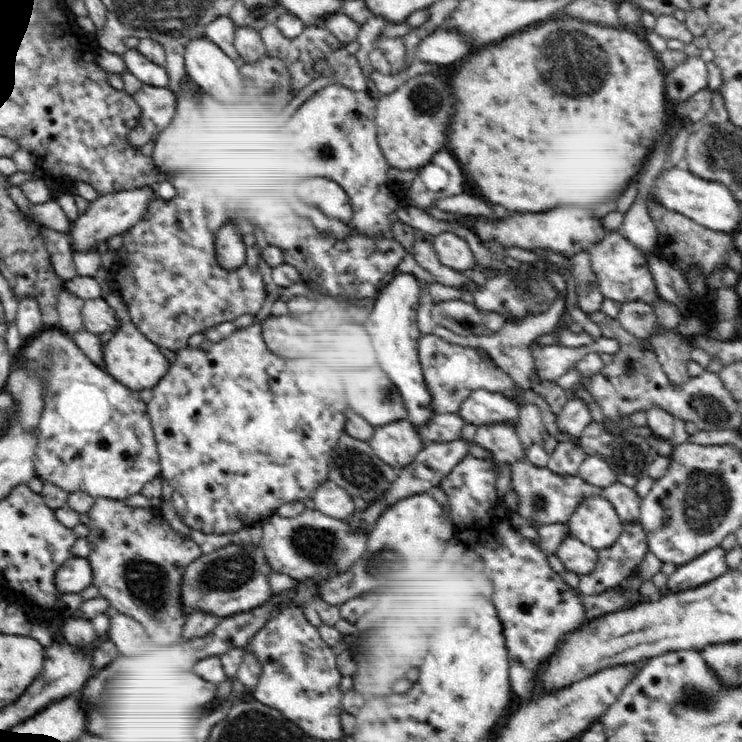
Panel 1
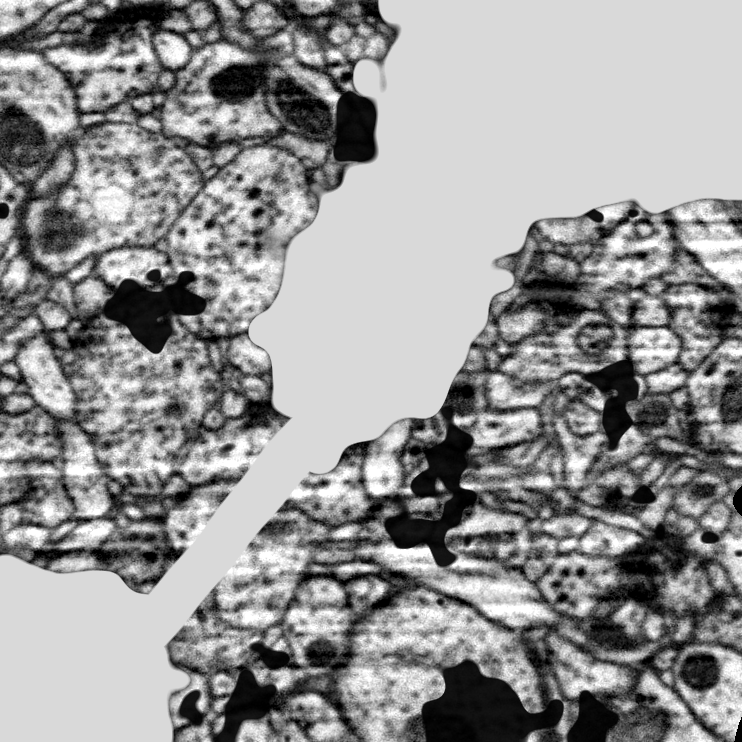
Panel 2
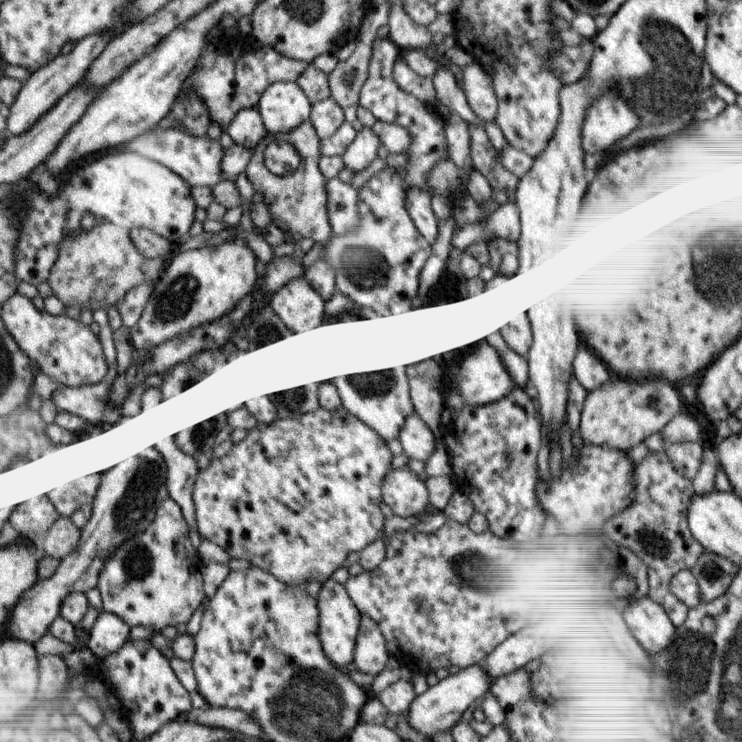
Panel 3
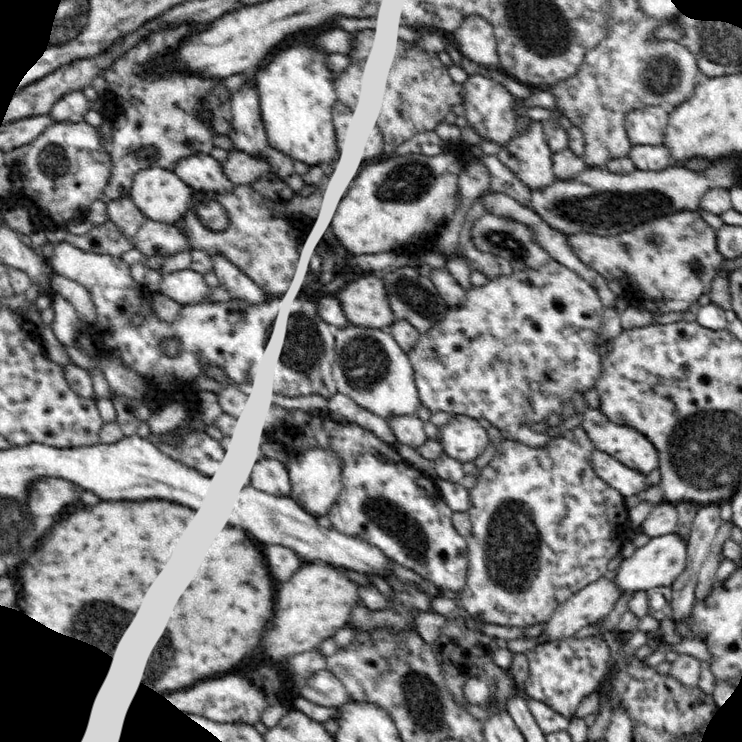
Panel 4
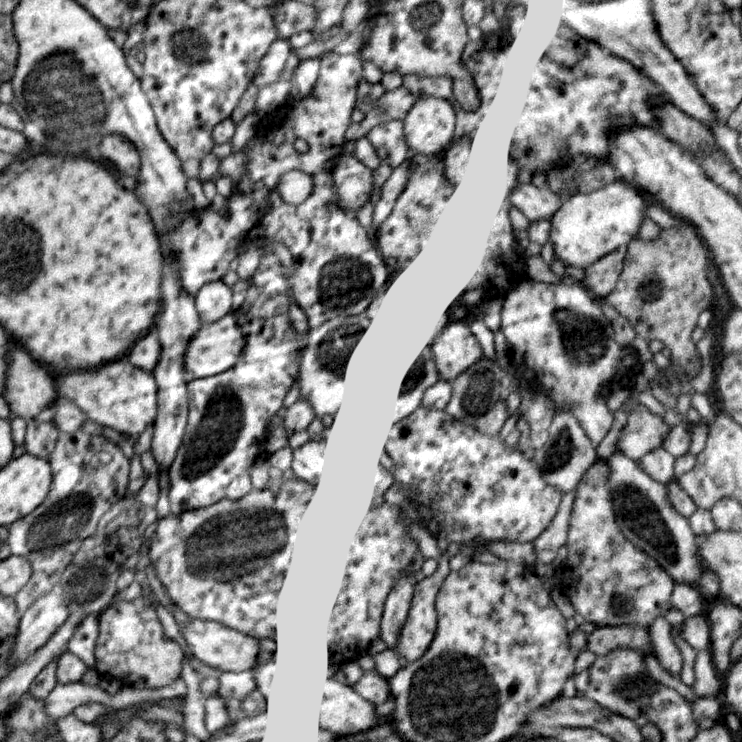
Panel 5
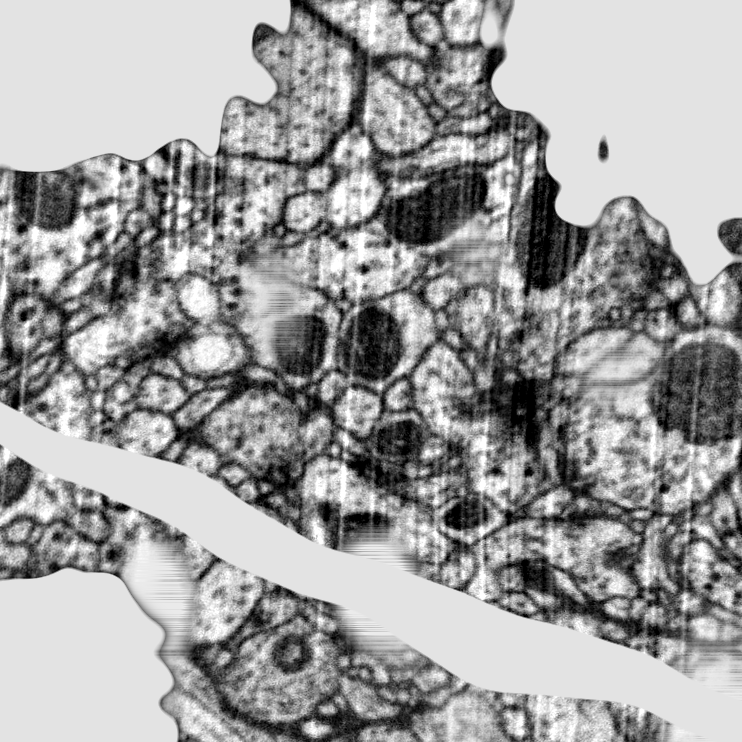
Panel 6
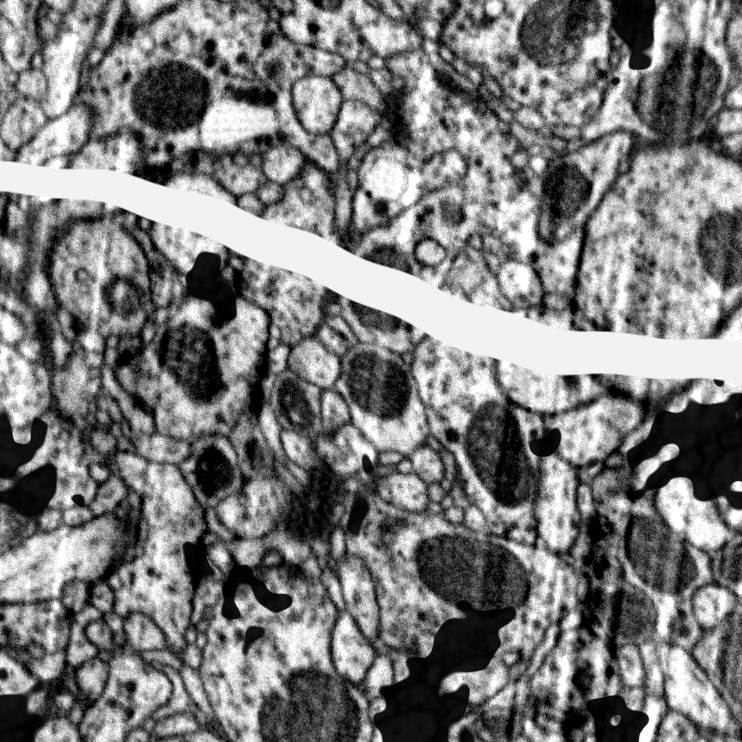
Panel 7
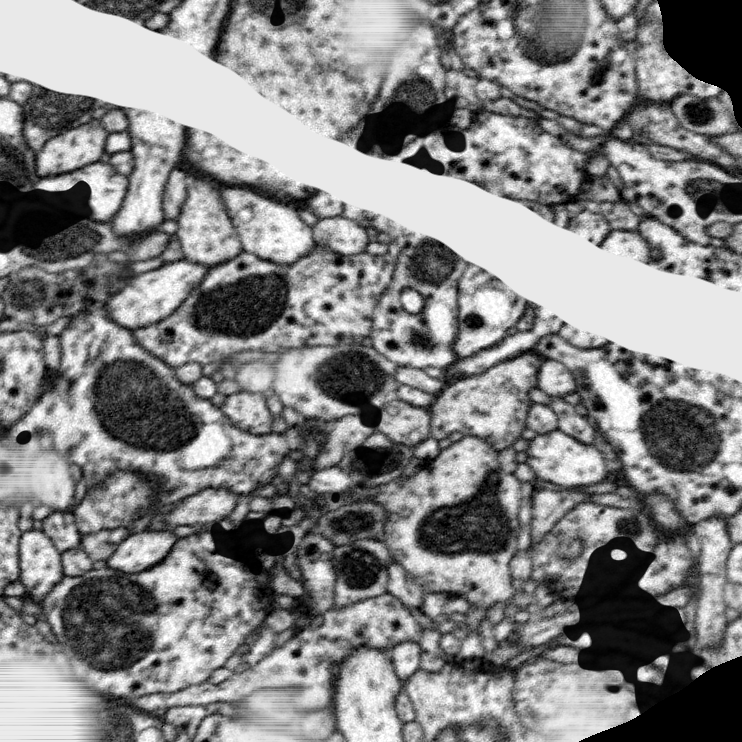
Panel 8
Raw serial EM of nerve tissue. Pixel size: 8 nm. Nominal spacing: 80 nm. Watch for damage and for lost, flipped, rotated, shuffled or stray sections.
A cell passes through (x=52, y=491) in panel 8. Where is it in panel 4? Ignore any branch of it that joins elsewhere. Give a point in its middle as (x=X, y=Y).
(x=593, y=604)

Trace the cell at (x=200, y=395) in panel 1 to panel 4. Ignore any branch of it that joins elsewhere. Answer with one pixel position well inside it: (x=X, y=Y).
(x=523, y=345)

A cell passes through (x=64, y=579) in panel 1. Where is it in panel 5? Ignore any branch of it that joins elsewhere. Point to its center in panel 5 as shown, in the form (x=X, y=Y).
(x=663, y=646)

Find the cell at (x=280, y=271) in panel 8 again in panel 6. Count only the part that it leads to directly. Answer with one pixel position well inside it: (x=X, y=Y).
(x=423, y=218)

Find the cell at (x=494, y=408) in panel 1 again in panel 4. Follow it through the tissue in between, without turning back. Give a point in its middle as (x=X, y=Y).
(x=238, y=287)

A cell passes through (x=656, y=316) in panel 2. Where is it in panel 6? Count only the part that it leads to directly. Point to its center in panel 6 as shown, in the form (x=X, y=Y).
(x=198, y=460)

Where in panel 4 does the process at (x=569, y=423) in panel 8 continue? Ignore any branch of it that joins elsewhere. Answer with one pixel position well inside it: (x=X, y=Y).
(x=241, y=169)

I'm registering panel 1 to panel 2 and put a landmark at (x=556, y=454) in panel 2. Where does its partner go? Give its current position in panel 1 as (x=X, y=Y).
(x=561, y=377)

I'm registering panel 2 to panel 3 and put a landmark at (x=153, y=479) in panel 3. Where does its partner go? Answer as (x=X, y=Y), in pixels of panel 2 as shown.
(x=305, y=121)

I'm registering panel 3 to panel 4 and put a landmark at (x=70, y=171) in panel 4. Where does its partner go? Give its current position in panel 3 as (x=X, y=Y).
(x=305, y=24)

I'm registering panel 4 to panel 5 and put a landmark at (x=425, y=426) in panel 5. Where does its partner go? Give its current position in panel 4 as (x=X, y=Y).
(x=435, y=365)

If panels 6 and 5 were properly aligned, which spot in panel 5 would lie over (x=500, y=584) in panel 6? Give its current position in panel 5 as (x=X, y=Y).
(x=644, y=481)

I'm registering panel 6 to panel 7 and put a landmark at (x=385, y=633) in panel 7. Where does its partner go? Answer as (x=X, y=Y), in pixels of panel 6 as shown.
(x=617, y=317)

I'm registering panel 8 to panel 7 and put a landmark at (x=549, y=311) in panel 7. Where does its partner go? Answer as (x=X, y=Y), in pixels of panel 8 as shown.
(x=302, y=225)

